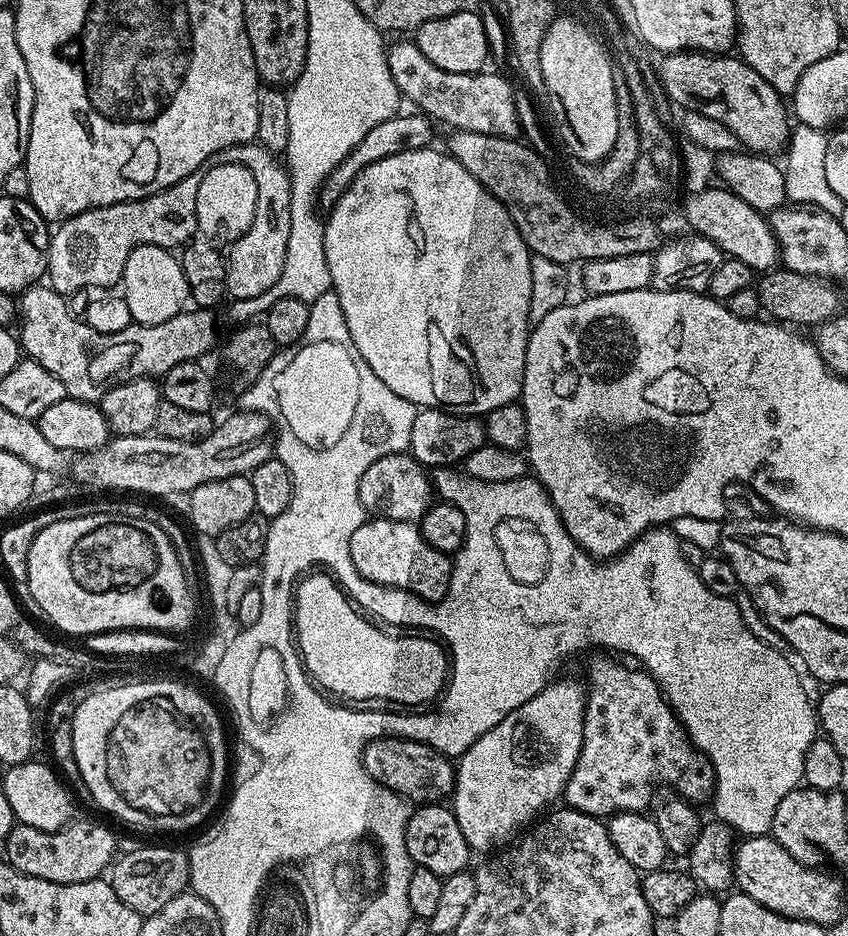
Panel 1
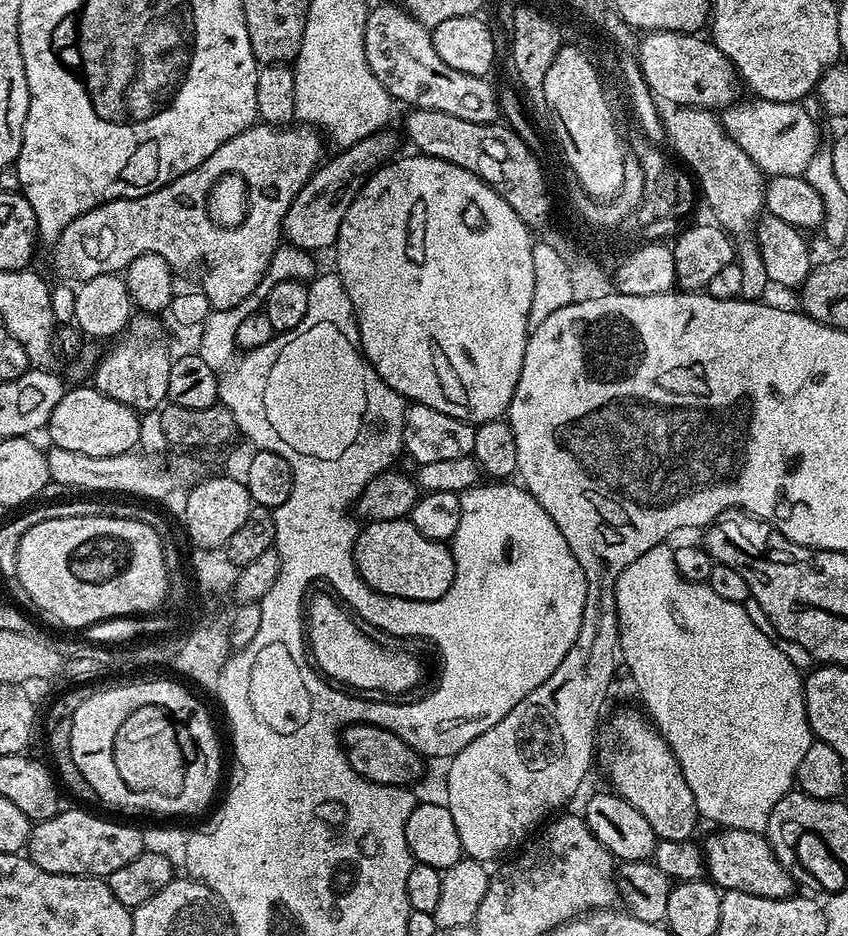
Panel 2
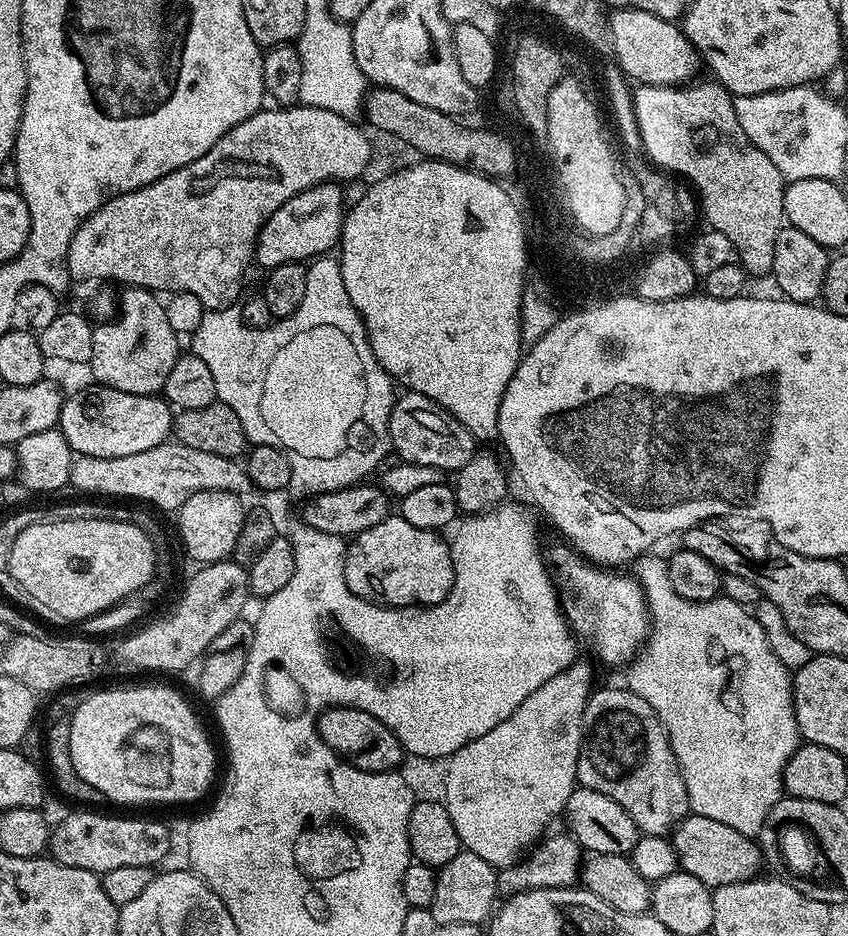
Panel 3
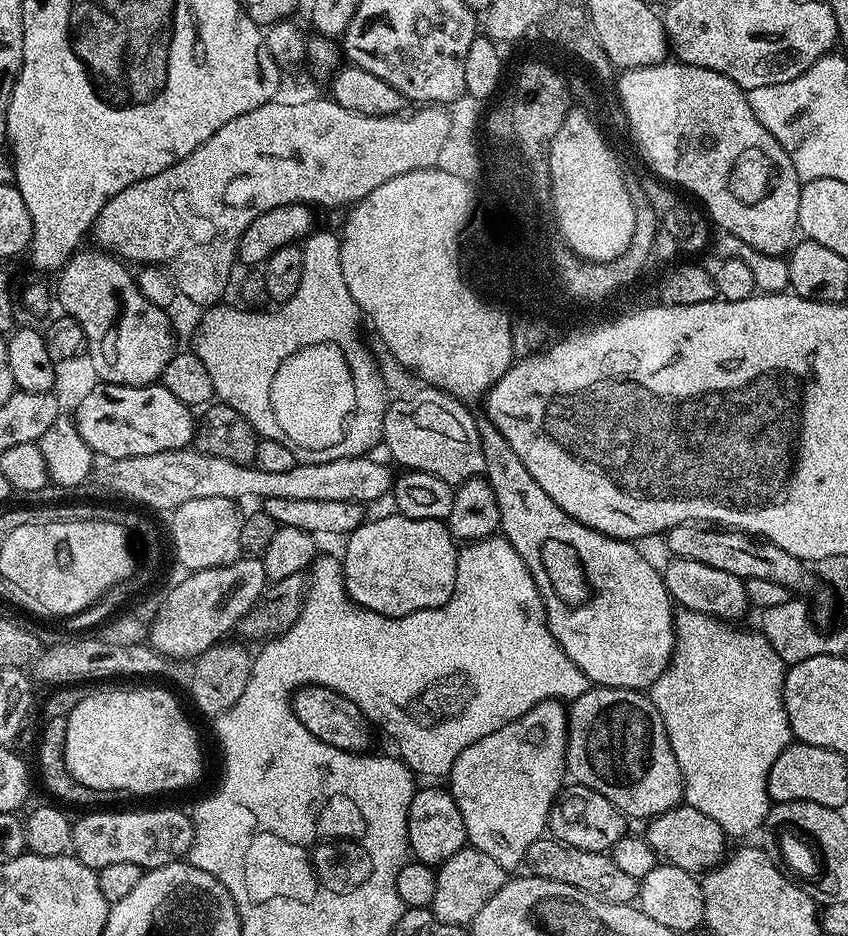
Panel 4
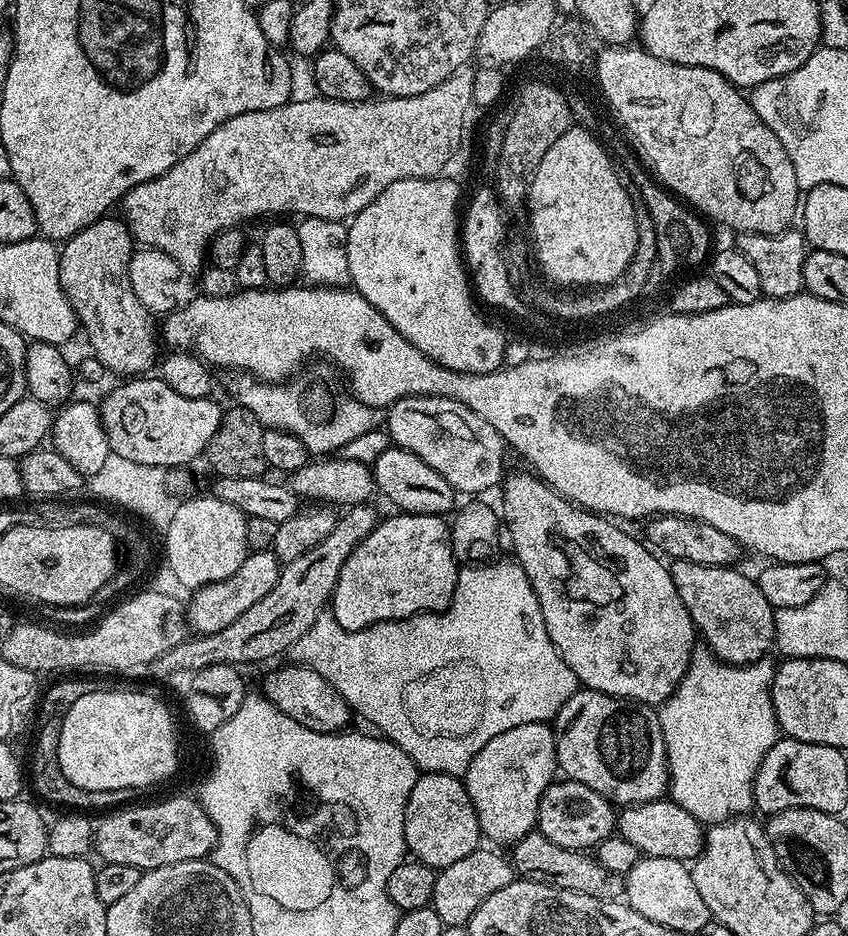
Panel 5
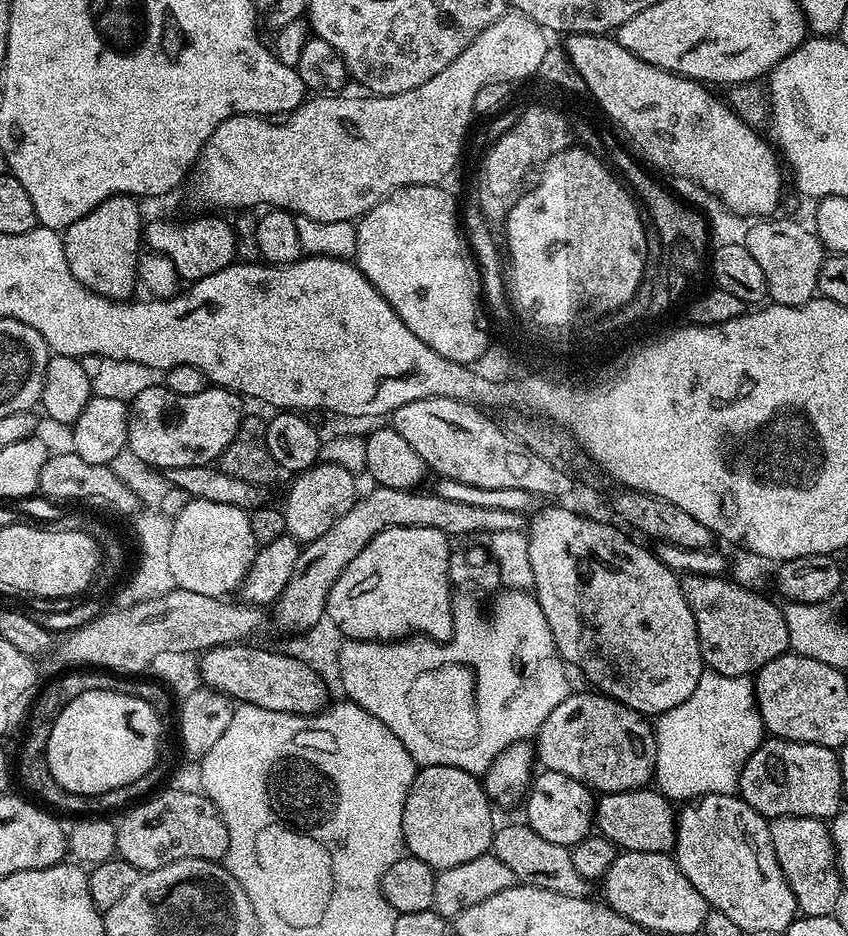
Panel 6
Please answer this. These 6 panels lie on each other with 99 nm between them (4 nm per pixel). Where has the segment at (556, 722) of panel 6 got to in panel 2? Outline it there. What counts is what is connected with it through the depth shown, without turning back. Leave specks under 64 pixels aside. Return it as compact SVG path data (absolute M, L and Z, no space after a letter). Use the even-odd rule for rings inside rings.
M616 712L612 717L605 719L599 725L596 733L596 751L594 760L597 765L604 767L608 775L611 791L621 796L634 810L646 817L654 834L661 840L690 840L693 839L692 831L696 828L696 820L701 819L698 806L694 802L694 794L690 794L690 786L686 786L686 778L674 758L667 742L660 737L660 733L643 715L636 712Z

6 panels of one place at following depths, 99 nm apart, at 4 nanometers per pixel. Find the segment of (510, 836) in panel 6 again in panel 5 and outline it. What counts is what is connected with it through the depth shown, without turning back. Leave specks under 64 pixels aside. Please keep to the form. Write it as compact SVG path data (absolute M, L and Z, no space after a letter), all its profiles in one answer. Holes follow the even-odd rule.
M538 830L527 832L521 840L511 845L510 859L515 875L526 880L562 890L574 890L578 894L590 894L590 898L620 900L624 896L625 877L614 874L614 870L606 870L595 855L579 848L558 846Z

